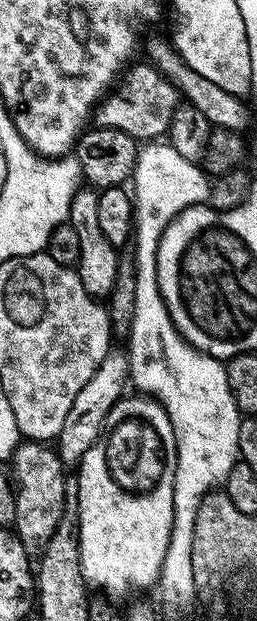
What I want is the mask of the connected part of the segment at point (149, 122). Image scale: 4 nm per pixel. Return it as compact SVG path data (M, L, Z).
M131 63L127 67L121 81L122 89L120 84L117 90L111 91L99 103L92 120L100 128L124 130L124 134L136 141L154 142L169 133L172 114L176 114L180 103L180 93L178 87L167 76L163 76L153 64L138 63Z

